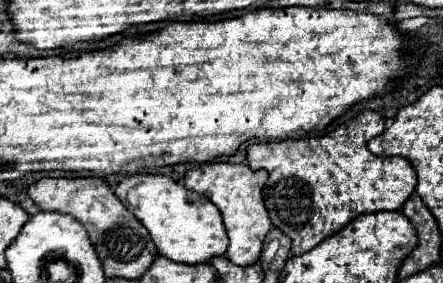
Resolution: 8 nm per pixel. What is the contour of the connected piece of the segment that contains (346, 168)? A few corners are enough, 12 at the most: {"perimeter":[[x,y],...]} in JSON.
{"perimeter":[[364,111],[326,137],[248,147],[274,227],[302,255],[416,189],[366,143]]}

